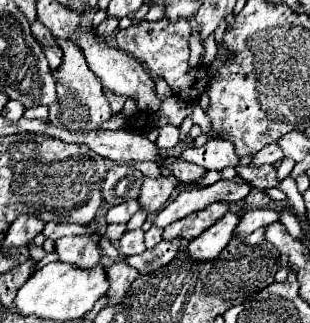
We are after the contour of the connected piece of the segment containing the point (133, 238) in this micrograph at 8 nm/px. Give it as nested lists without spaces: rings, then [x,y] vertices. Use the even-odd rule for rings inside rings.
[[[137,228],[137,230],[131,230],[131,232],[125,232],[123,238],[119,240],[119,250],[123,256],[133,256],[133,254],[139,254],[145,250],[145,244],[143,244],[143,230]]]

